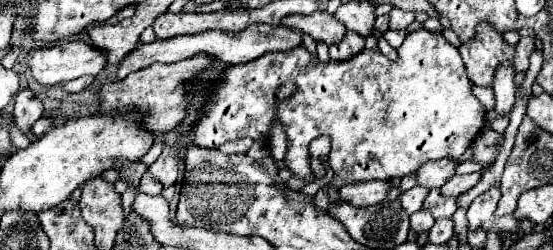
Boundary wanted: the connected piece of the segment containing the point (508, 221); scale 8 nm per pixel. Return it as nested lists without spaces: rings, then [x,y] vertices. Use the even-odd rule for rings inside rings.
[[[492,186],[488,192],[480,194],[472,204],[470,204],[466,217],[468,220],[468,230],[476,232],[478,228],[486,228],[486,232],[518,232],[518,222],[512,216],[494,216],[496,206],[500,200],[500,188]]]

